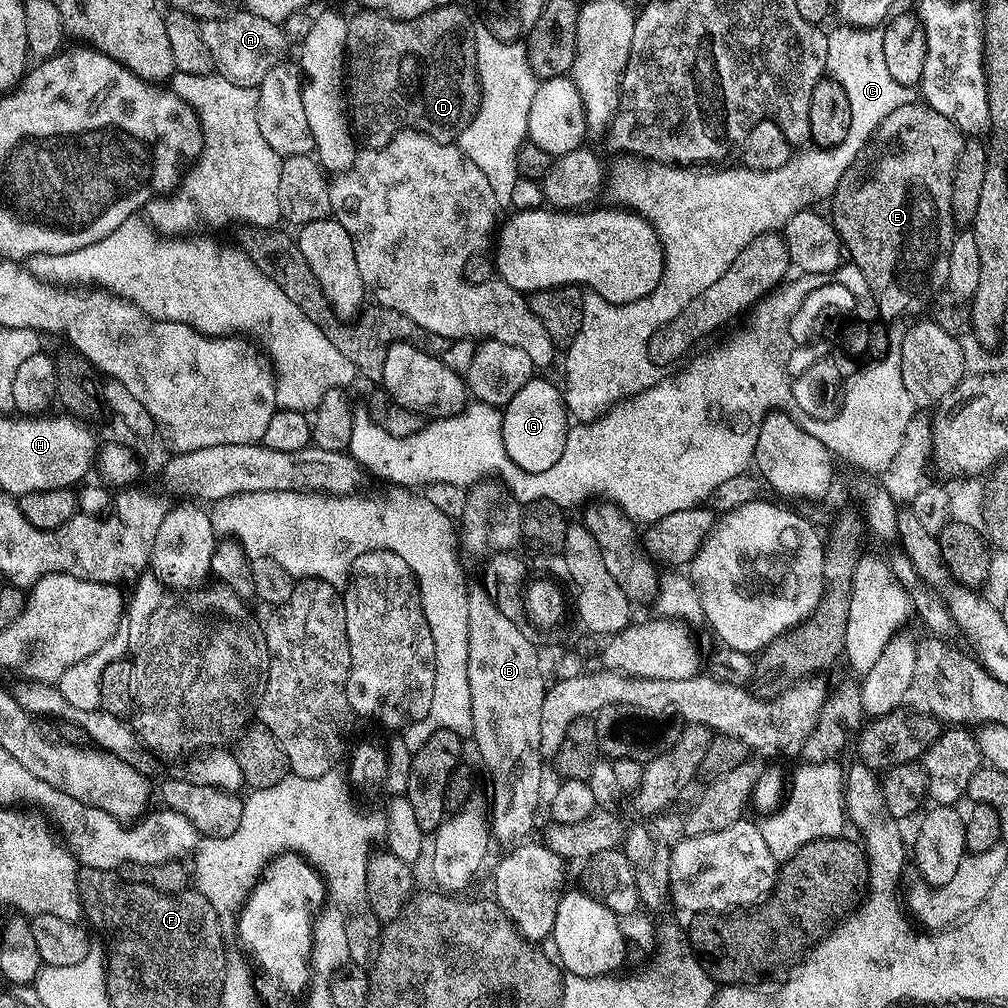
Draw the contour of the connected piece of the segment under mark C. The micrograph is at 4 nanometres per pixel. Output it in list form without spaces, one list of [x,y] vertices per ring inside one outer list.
[[[839,24],[827,38],[827,66],[825,71],[834,81],[843,86],[850,103],[852,134],[869,135],[879,128],[899,106],[915,103],[917,91],[907,84],[898,83],[887,69],[883,53],[884,33],[865,27]]]

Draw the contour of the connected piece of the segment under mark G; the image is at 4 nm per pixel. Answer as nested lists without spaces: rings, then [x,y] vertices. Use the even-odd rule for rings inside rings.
[[[539,378],[528,380],[526,386],[522,386],[522,390],[518,390],[518,394],[514,394],[514,398],[503,405],[502,413],[502,442],[505,443],[506,454],[521,473],[541,472],[562,458],[570,417],[557,385],[555,388],[550,381]]]

